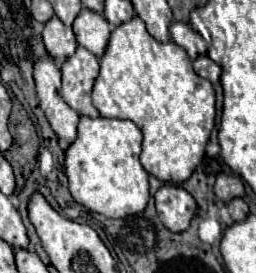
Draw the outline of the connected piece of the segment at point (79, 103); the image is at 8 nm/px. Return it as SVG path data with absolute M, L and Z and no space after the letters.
M78 46L76 54L62 66L62 98L80 116L98 116L98 110L92 104L92 88L98 72L98 58L82 46Z

